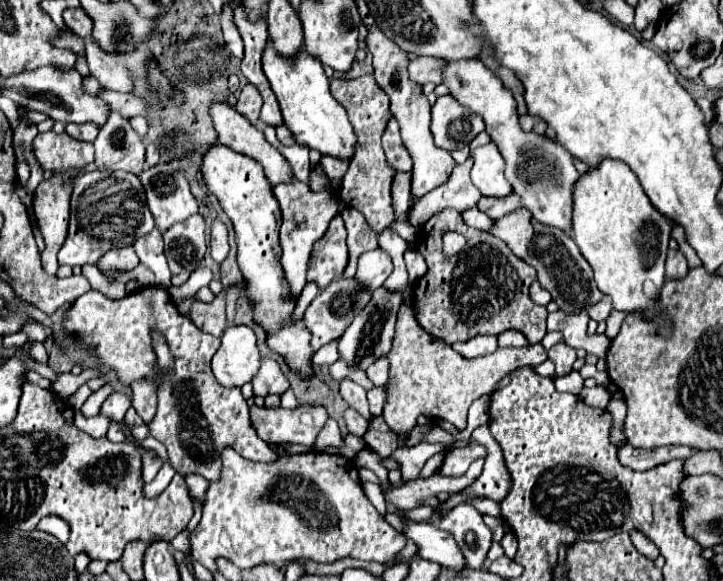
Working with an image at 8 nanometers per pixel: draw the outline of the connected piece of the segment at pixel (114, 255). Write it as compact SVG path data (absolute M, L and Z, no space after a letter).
M120 247L120 249L110 249L100 261L98 267L102 273L114 273L122 269L134 269L138 265L138 257L132 247Z

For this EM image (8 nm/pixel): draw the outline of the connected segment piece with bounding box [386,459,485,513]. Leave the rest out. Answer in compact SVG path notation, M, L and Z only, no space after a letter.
M476 459L470 467L468 473L462 477L440 477L440 475L432 475L428 479L418 479L412 483L404 483L398 489L392 489L390 493L386 493L386 501L396 505L400 511L408 513L412 509L418 509L428 497L436 497L440 491L446 493L456 493L462 491L464 487L468 487L470 483L474 483L474 479L480 475L485 460Z

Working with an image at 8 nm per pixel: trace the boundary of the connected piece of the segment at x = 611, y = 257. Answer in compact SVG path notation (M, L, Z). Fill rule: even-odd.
M600 161L598 167L590 167L574 183L572 239L590 263L598 289L612 297L618 311L648 309L648 315L654 313L642 285L646 279L656 285L664 283L664 259L672 229L674 223L650 205L636 175L624 161Z

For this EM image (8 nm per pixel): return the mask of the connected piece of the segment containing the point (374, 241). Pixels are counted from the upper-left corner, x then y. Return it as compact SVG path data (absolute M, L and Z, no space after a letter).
M346 207L342 211L342 219L344 219L346 231L348 231L348 249L350 249L350 259L348 259L348 265L342 273L342 277L354 277L356 275L356 259L364 251L376 249L378 247L378 237L370 229L370 225L362 217L362 213L358 213L358 209Z

